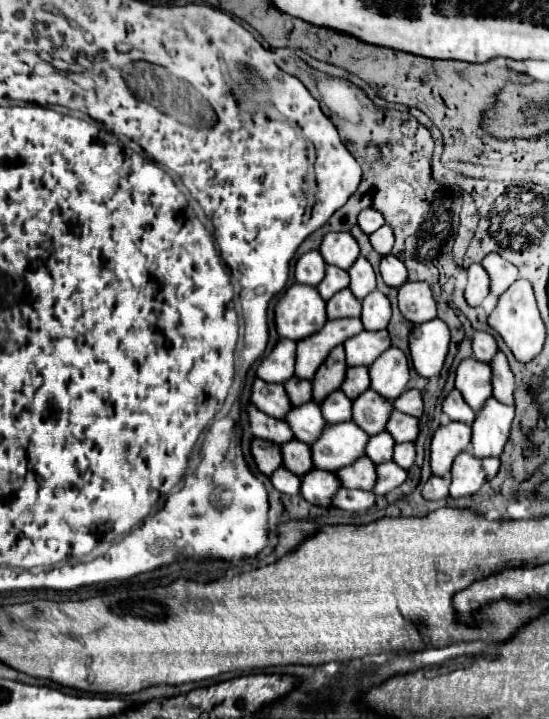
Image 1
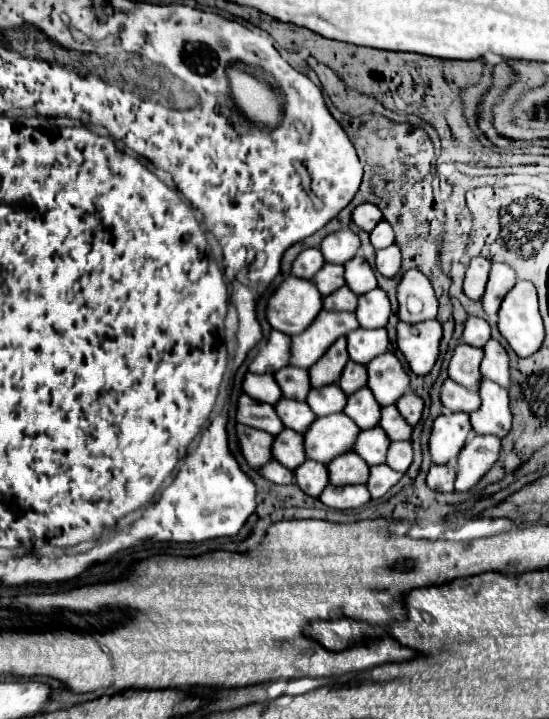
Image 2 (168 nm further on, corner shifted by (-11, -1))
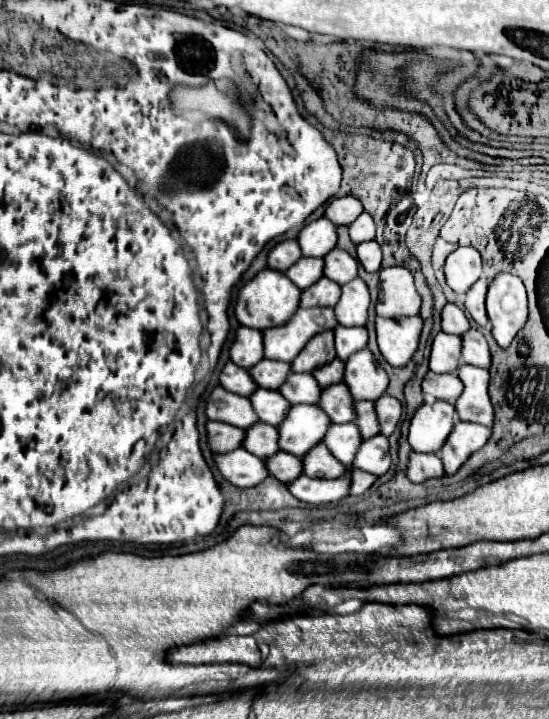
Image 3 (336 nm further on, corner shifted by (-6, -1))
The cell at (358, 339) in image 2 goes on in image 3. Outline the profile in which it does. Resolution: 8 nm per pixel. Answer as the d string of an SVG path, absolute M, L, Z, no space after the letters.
M337 326L335 328L335 350L339 360L347 360L351 354L367 346L367 330L363 326Z

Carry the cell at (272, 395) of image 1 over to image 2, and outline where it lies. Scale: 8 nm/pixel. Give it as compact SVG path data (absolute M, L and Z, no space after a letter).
M248 372L242 384L244 392L252 398L256 398L258 402L266 402L266 404L276 404L282 398L282 390L276 384L272 374L252 374Z

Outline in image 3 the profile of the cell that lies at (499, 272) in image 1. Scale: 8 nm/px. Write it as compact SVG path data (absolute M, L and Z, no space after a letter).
M477 280L477 282L467 290L467 296L465 296L465 310L467 310L467 312L473 316L473 320L475 320L479 326L483 326L483 328L489 324L489 318L487 318L487 312L485 312L487 286L489 286L487 280Z

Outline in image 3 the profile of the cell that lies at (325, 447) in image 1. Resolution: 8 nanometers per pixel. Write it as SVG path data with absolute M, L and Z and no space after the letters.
M291 406L287 418L277 426L279 448L303 458L327 432L331 420L319 406Z

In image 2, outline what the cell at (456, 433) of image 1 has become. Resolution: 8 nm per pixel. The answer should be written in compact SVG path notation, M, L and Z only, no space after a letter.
M448 414L434 420L430 436L430 454L436 464L450 464L458 458L472 430L468 414Z

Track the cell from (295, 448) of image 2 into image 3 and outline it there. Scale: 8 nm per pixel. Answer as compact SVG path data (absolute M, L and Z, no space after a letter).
M257 422L255 426L251 426L251 430L245 430L243 446L245 446L245 450L249 450L251 454L255 454L259 458L269 458L275 452L279 452L277 438L279 438L279 434L273 426Z

